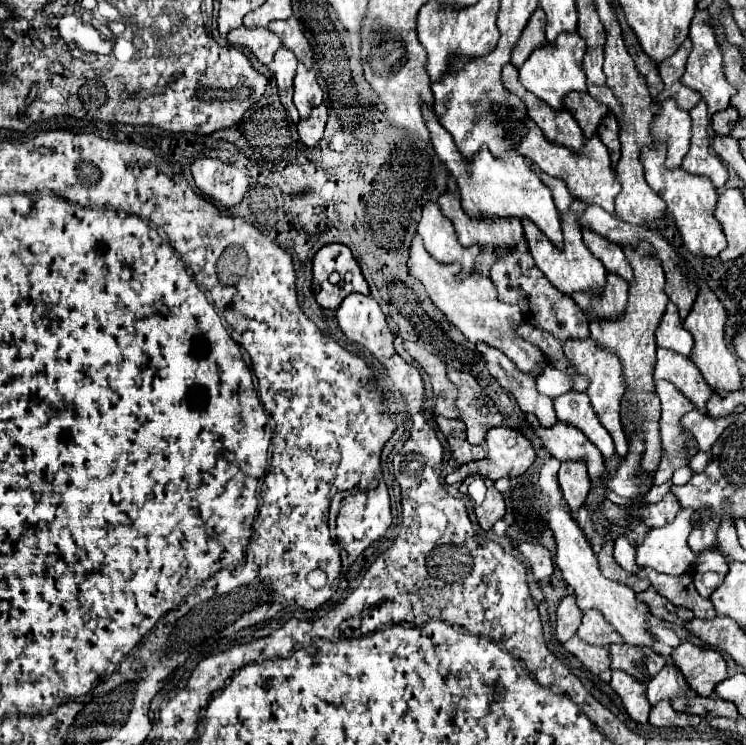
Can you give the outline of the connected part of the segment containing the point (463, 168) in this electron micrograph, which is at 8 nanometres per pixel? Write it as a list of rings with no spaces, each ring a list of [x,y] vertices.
[[[425,109],[425,123],[431,133],[431,141],[435,147],[437,157],[449,167],[453,173],[459,195],[461,195],[461,205],[469,217],[527,217],[531,219],[547,237],[549,241],[557,247],[563,249],[563,231],[561,231],[561,221],[559,221],[559,211],[553,203],[553,197],[549,193],[549,187],[545,187],[539,177],[531,171],[531,167],[525,165],[525,157],[509,151],[501,159],[493,157],[489,149],[481,149],[473,161],[465,161],[461,153],[457,153],[457,147],[453,145],[453,139],[445,131],[445,127],[439,125],[433,109]]]

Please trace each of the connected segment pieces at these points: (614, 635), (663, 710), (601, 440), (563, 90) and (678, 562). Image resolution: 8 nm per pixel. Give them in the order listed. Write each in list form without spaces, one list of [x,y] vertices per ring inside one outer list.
[[[599,611],[583,613],[583,621],[577,629],[577,637],[581,637],[585,643],[593,643],[593,645],[623,643],[623,637],[605,621],[605,617]]]
[[[661,701],[661,703],[651,707],[649,723],[655,725],[655,727],[685,727],[687,725],[687,715],[673,711],[669,701]]]
[[[563,393],[555,399],[555,413],[561,423],[575,425],[579,431],[585,433],[585,437],[601,451],[603,459],[609,461],[615,455],[613,439],[611,435],[601,427],[597,415],[593,413],[593,407],[589,403],[589,397],[585,393]]]
[[[561,33],[557,37],[557,43],[535,49],[535,53],[519,69],[519,79],[521,79],[521,83],[527,91],[535,93],[539,99],[543,99],[555,111],[563,111],[565,109],[563,99],[571,91],[579,91],[579,93],[587,91],[585,73],[583,73],[583,67],[581,67],[585,51],[587,51],[587,45],[577,33]]]
[[[681,509],[673,523],[651,529],[637,549],[637,565],[667,575],[683,575],[693,561],[693,551],[687,547],[693,513],[693,509]]]

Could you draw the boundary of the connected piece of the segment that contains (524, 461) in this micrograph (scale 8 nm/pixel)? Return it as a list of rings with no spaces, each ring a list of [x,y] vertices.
[[[493,427],[485,437],[487,457],[473,461],[465,467],[457,467],[445,477],[445,483],[461,483],[467,475],[481,475],[491,481],[499,477],[523,475],[535,461],[535,449],[531,443],[511,427]]]

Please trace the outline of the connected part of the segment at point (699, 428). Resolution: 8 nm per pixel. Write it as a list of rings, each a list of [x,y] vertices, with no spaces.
[[[697,409],[685,413],[681,419],[683,431],[687,431],[691,437],[695,437],[699,451],[709,451],[727,425],[729,425],[727,419],[711,419],[709,415],[703,415]]]

